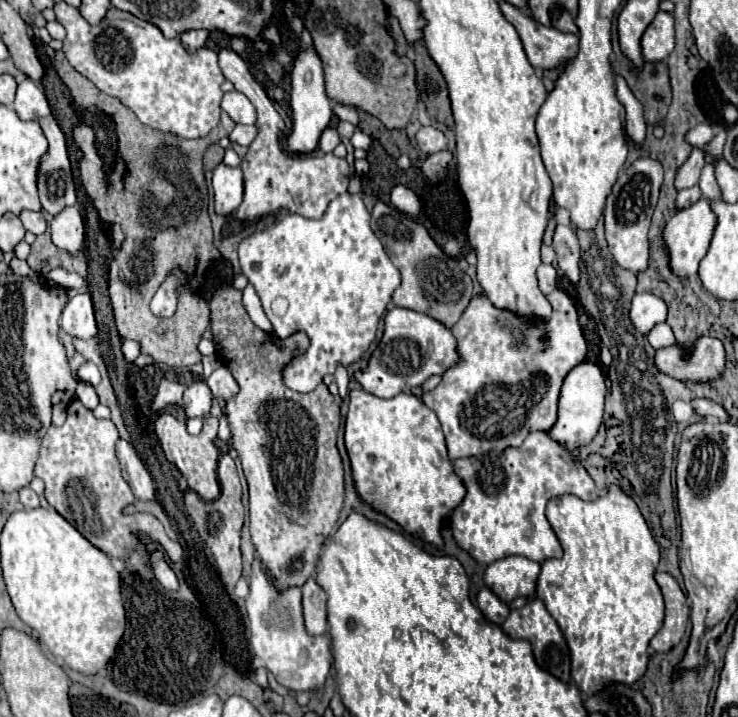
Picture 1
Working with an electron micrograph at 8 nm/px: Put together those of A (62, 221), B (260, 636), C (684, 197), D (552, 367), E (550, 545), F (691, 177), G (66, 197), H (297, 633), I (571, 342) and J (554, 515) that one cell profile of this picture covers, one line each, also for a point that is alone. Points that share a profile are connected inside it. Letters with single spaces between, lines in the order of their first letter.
A
B H
C
D I
E
F
G
J

